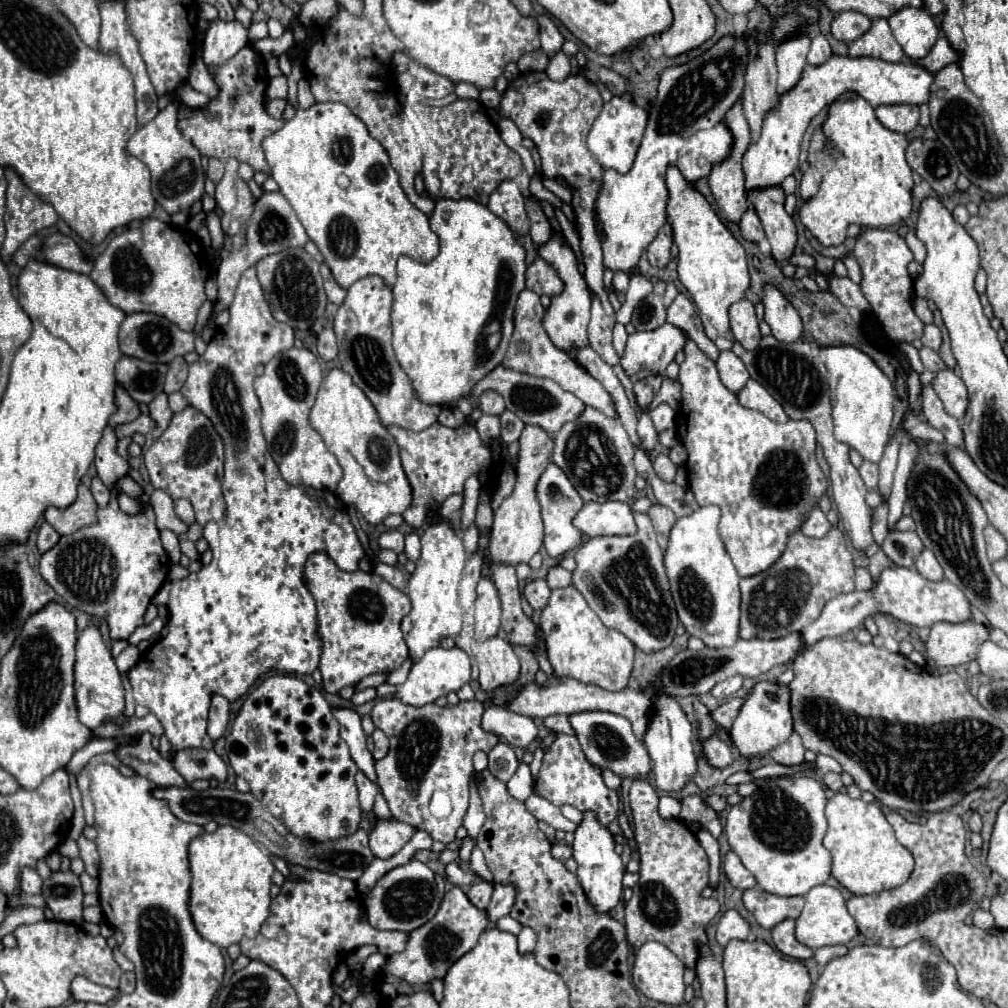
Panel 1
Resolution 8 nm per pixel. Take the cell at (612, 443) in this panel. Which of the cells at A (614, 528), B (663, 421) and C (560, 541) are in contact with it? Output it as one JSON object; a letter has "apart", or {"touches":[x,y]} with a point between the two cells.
{"A":{"touches":[608,500]},"B":"apart","C":{"touches":[568,479]}}

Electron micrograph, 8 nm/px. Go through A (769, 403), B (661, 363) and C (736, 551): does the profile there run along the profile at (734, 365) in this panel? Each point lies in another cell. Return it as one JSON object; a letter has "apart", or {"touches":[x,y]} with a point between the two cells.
{"A":{"touches":[742,386]},"B":"apart","C":{"touches":[720,379]}}

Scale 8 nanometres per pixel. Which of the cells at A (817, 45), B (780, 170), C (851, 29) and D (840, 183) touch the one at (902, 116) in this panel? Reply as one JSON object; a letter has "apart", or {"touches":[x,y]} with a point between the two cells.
{"A":"apart","B":{"touches":[898,103]},"C":"apart","D":{"touches":[887,127]}}

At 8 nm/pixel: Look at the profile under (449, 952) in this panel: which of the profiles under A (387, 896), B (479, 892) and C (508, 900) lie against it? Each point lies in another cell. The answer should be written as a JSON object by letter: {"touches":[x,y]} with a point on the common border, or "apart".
{"A":{"touches":[431,917]},"B":{"touches":[472,902]},"C":{"touches":[488,917]}}

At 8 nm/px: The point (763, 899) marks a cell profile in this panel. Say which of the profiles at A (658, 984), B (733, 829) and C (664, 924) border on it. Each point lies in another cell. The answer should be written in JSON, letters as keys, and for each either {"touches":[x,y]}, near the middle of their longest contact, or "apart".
{"A":"apart","B":{"touches":[779,895]},"C":"apart"}

